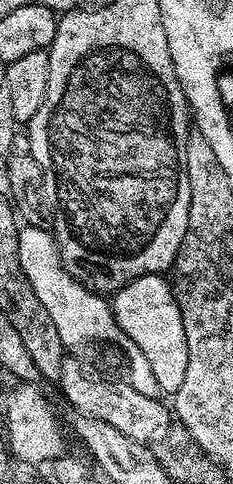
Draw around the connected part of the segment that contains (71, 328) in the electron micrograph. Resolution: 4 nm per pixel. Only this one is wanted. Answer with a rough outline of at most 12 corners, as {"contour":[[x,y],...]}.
{"contour":[[19,229],[19,257],[64,349],[103,332],[107,303],[59,262],[51,232]]}

